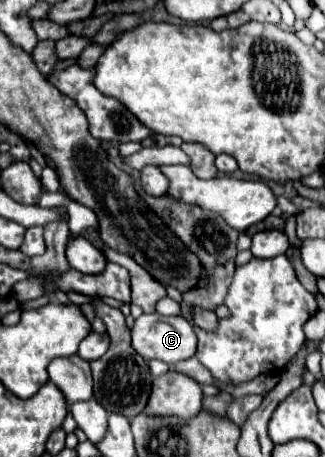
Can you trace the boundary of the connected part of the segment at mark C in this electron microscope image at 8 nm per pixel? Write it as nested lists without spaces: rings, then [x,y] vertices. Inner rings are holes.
[[[144,313],[132,327],[132,347],[148,361],[160,359],[174,365],[196,353],[196,335],[184,317]]]

